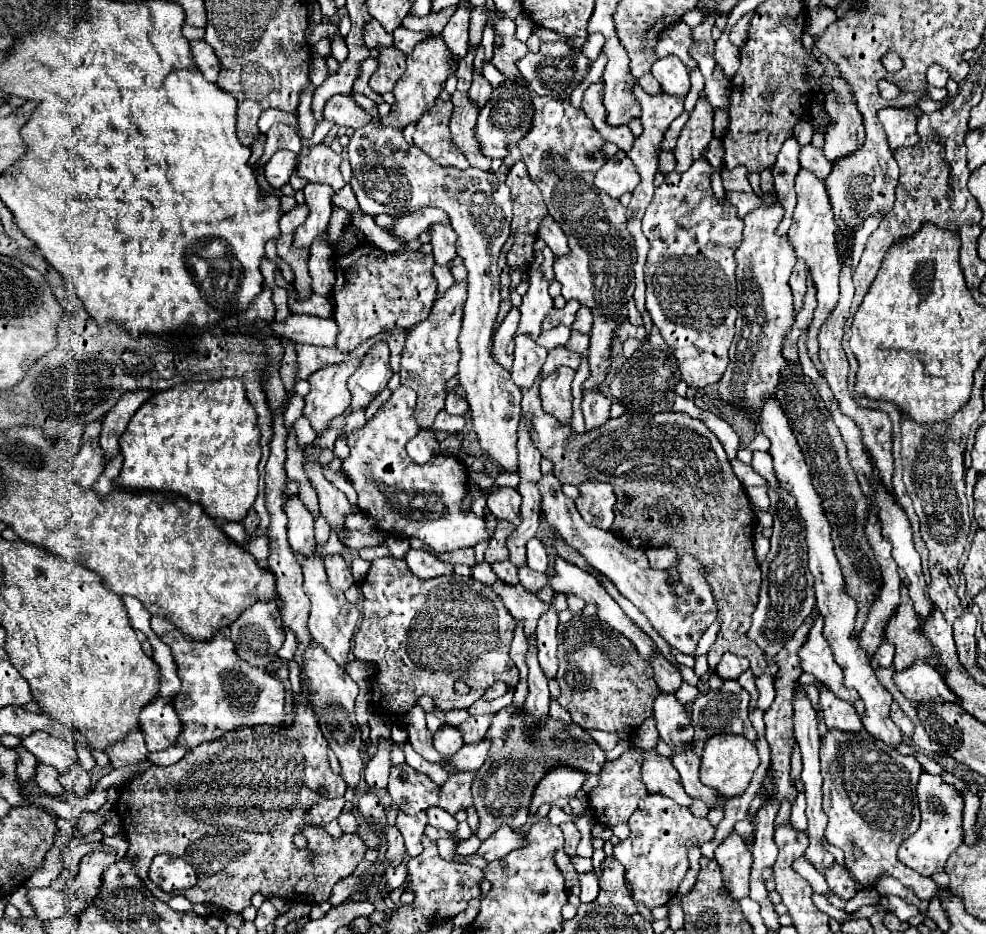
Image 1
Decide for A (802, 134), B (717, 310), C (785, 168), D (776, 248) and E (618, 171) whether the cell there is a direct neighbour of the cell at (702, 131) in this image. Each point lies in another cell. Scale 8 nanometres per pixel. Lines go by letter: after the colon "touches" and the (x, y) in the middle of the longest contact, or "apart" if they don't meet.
A: apart
B: touches (690, 166)
C: apart
D: apart
E: apart

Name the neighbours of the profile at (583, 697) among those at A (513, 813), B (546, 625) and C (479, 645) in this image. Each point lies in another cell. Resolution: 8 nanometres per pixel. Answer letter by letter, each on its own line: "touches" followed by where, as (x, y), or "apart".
A: touches (577, 724)
B: touches (556, 649)
C: apart

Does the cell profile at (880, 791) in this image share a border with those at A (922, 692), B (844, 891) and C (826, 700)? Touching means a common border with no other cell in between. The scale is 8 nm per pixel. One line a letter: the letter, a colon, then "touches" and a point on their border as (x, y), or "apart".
A: apart
B: touches (854, 879)
C: touches (845, 730)

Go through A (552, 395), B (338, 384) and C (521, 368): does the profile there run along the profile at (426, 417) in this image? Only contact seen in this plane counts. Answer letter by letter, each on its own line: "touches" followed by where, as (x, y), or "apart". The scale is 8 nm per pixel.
A: apart
B: apart
C: apart

